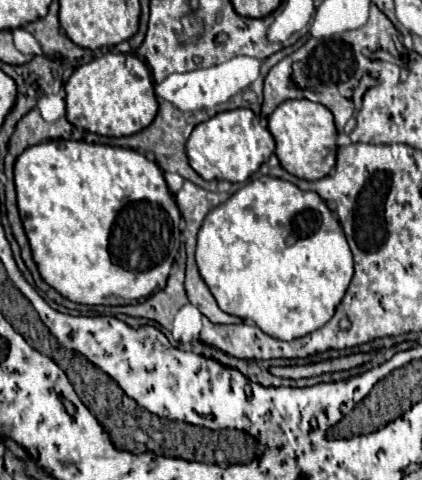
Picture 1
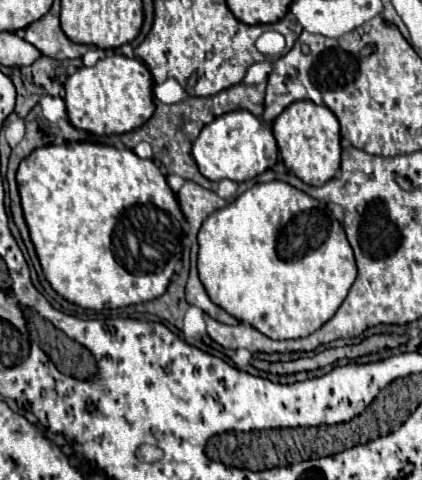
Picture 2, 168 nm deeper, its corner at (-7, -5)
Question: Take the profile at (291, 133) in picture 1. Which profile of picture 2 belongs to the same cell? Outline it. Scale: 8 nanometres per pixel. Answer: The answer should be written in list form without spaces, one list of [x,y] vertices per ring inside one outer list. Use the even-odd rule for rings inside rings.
[[[295,101],[291,103],[275,121],[273,135],[279,145],[285,167],[295,173],[307,185],[323,185],[339,171],[341,163],[341,133],[337,117],[325,107],[315,105],[313,101]]]

